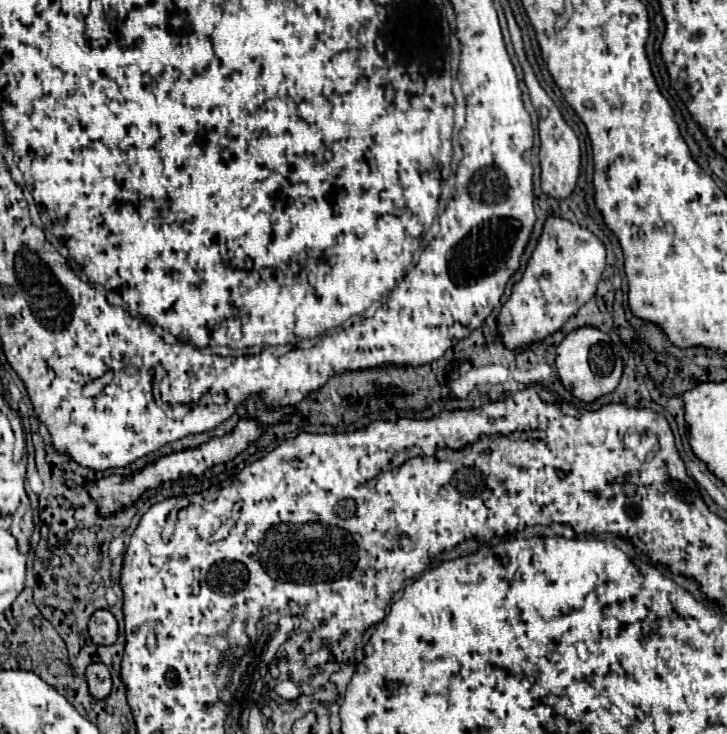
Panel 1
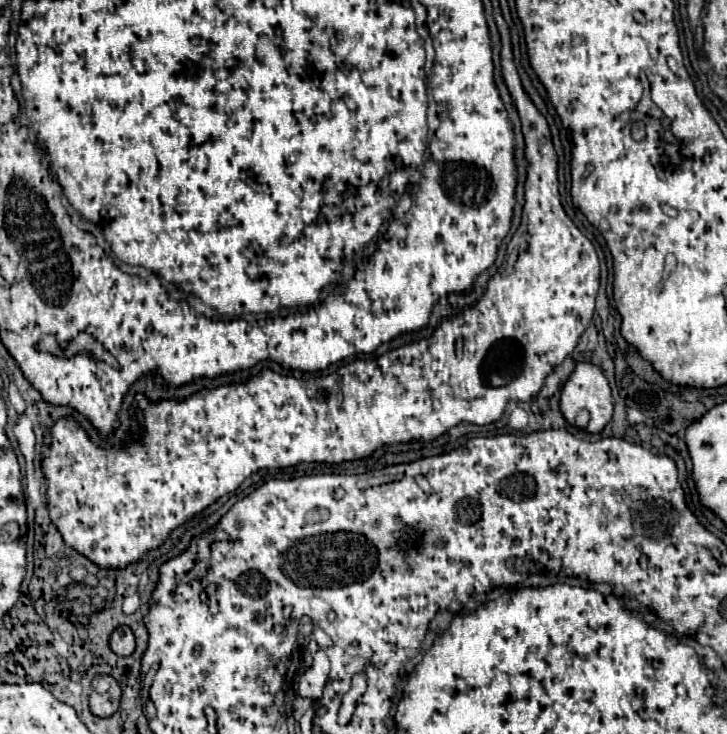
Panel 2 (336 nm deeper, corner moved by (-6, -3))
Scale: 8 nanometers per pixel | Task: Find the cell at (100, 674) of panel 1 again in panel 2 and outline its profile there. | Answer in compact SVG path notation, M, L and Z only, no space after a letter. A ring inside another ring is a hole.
M98 675L92 681L92 693L90 693L90 711L96 717L110 717L118 711L122 689L118 681L110 675Z

